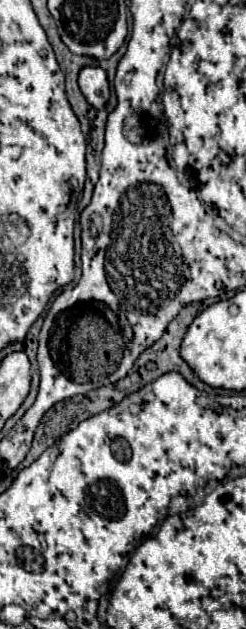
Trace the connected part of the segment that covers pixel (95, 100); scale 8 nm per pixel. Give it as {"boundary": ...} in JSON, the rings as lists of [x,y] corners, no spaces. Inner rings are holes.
{"boundary":[[[84,67],[80,71],[78,83],[80,83],[80,89],[82,89],[86,101],[94,109],[100,111],[100,109],[106,107],[106,103],[110,99],[110,87],[108,87],[108,79],[106,79],[104,69],[100,69],[100,67]]]}

